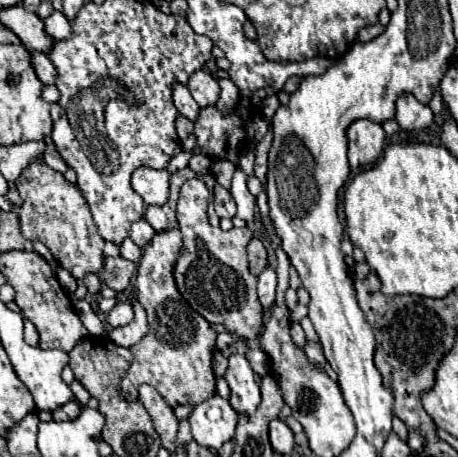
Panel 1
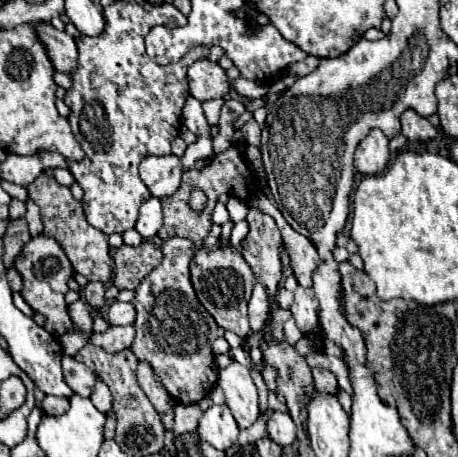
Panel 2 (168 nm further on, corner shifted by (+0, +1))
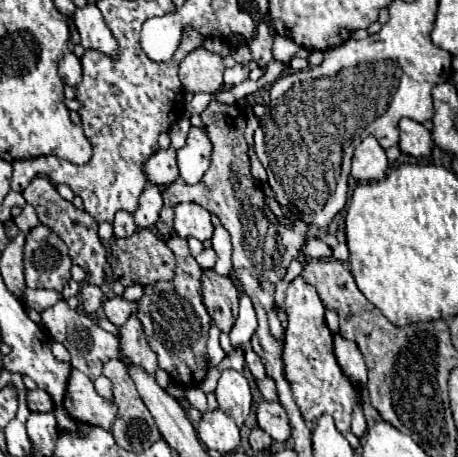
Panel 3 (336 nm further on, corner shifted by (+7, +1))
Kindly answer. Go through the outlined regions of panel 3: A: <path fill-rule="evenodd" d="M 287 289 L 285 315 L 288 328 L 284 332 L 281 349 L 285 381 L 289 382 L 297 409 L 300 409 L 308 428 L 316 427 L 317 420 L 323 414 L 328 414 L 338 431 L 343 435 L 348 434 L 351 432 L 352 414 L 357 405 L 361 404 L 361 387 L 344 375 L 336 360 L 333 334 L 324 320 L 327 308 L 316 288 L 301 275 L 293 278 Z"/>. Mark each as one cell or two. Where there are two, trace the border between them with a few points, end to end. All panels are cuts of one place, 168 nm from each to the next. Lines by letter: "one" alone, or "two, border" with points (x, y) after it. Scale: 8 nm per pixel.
A: one

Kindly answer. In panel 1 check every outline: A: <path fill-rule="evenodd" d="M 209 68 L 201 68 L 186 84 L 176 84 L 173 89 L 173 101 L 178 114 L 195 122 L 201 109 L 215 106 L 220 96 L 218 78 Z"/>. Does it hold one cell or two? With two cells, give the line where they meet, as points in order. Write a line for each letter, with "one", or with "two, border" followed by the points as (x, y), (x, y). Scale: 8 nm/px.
A: two, border (186, 84), (192, 98), (201, 108)

